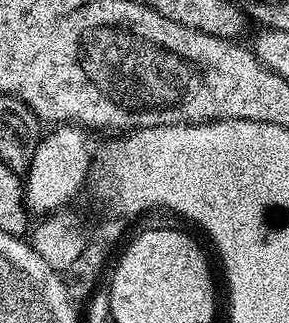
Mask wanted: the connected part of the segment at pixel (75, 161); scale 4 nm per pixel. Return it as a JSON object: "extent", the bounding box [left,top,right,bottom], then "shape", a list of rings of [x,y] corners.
{"extent":[24,123,92,215],"shape":[[[73,123],[63,124],[61,127],[55,129],[58,129],[55,133],[47,132],[45,136],[39,140],[32,163],[24,177],[24,201],[28,206],[29,212],[34,215],[37,215],[37,213],[42,213],[38,215],[49,215],[61,210],[63,207],[69,206],[66,204],[81,191],[82,184],[86,181],[86,176],[88,176],[88,181],[92,173],[92,165],[90,169],[91,134],[87,132],[85,128]]]}

